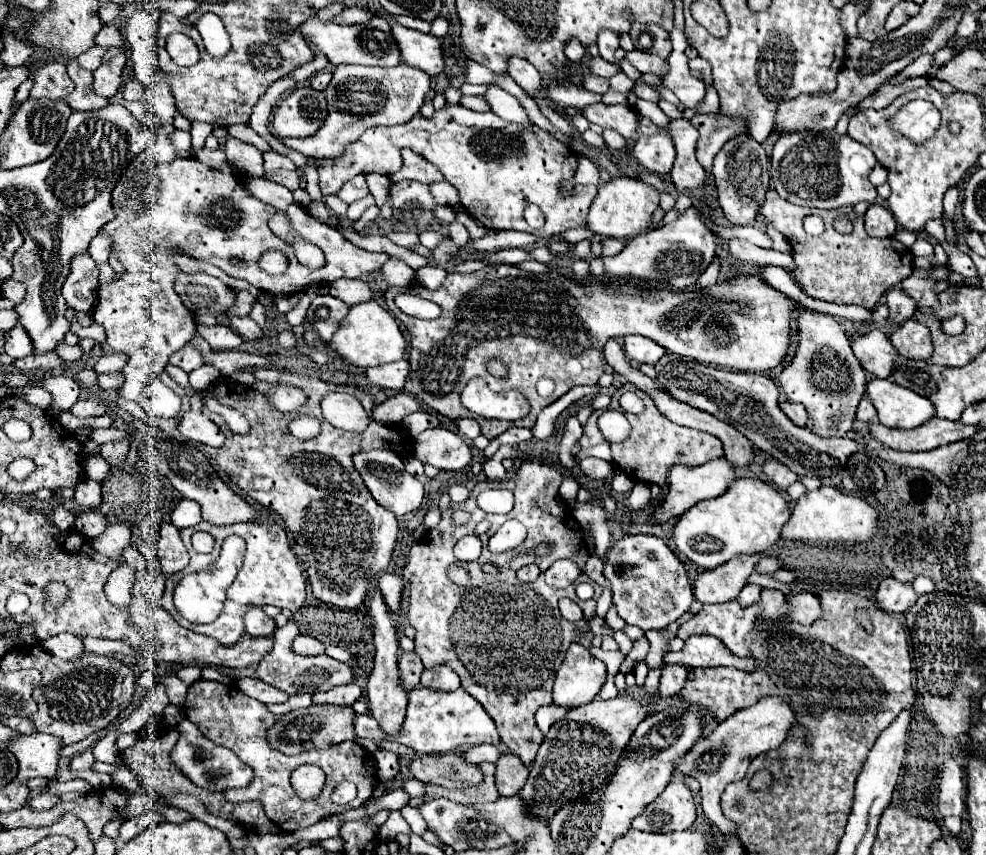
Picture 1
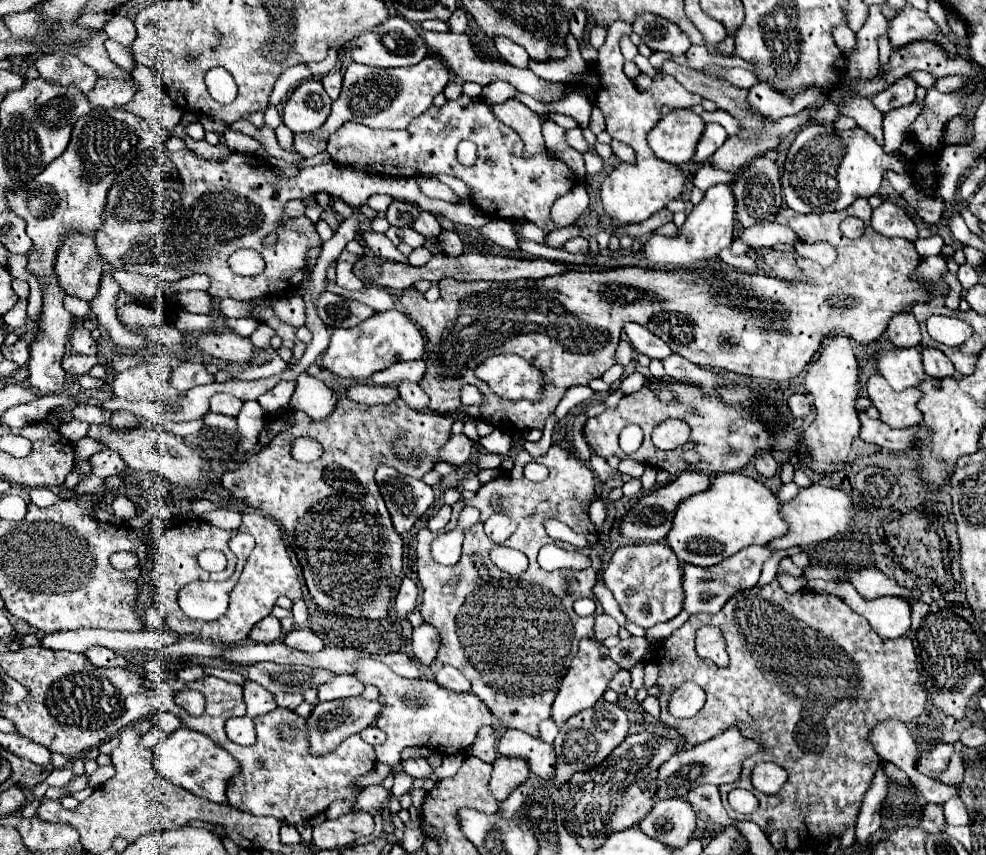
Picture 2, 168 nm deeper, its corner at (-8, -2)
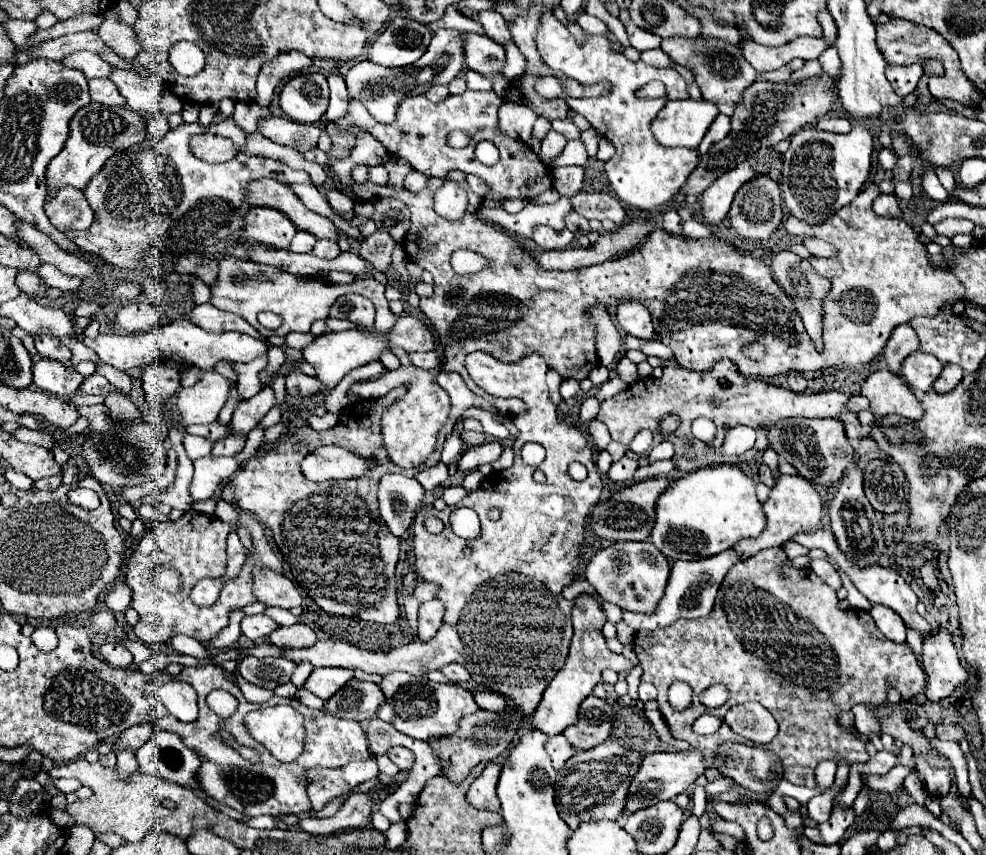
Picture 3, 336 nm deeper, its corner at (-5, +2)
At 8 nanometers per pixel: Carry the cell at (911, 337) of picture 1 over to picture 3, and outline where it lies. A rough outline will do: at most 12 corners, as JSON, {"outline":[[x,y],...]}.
{"outline":[[944,366],[934,392],[948,394],[964,378],[960,366]]}

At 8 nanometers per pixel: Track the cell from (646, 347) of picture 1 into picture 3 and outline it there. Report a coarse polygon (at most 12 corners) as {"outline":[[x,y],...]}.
{"outline":[[620,302],[616,320],[640,340],[656,338],[650,312],[640,302]]}

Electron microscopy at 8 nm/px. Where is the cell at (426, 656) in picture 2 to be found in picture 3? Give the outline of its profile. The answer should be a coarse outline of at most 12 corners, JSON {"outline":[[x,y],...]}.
{"outline":[[440,600],[420,604],[418,638],[436,636],[444,620]]}

